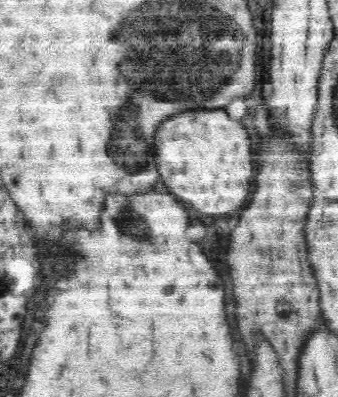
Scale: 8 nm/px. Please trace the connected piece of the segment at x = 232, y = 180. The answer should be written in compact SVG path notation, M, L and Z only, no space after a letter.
M189 111L181 115L172 115L169 123L156 131L155 135L156 168L163 183L177 195L181 201L189 203L193 209L207 213L207 215L223 215L237 211L245 205L251 183L247 181L253 175L253 161L251 161L251 139L245 127L233 121L225 111Z

